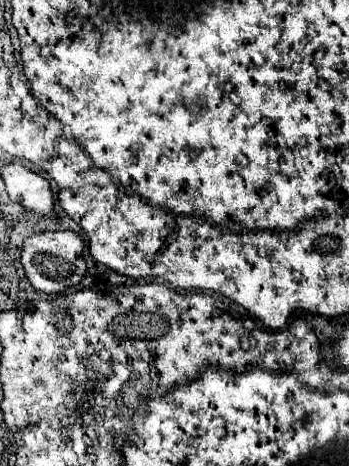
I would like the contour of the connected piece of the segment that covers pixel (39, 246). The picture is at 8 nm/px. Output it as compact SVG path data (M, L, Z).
M44 231L28 237L22 249L22 265L30 285L44 293L62 293L68 287L80 283L86 275L86 261L82 259L84 243L78 233L72 231Z

